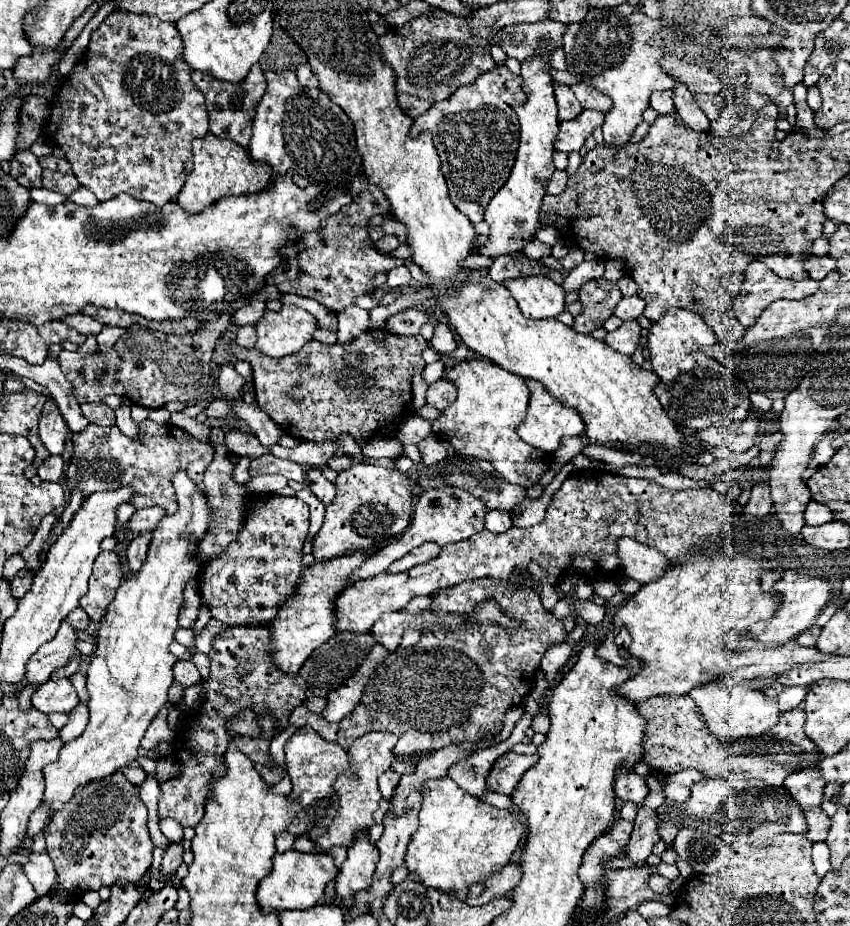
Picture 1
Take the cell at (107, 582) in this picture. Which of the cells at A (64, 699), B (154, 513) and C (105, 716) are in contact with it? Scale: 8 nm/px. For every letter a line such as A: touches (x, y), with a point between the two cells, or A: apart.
A: apart
B: apart
C: touches (113, 597)

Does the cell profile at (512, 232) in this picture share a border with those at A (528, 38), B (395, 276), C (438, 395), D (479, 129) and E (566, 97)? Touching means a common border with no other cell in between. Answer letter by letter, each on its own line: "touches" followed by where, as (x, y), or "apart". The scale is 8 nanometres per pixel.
A: touches (534, 53)
B: apart
C: apart
D: touches (517, 147)
E: touches (555, 101)

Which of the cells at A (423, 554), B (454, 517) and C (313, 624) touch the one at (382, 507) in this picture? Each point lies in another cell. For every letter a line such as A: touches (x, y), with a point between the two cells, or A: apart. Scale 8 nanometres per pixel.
A: apart
B: touches (399, 535)
C: touches (344, 554)

